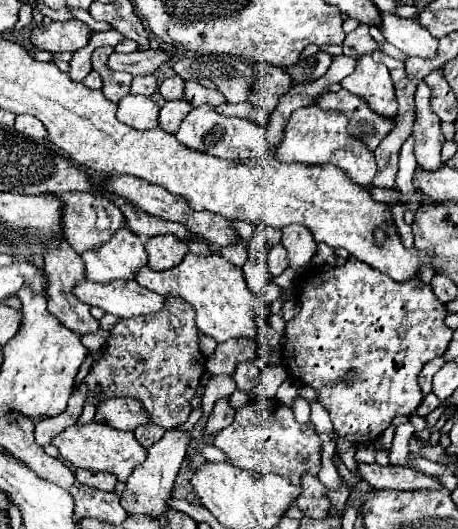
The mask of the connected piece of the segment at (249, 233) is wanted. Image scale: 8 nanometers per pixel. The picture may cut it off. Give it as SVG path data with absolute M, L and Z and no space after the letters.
M233 221L233 227L239 231L241 239L247 241L247 243L255 237L255 225L249 225L249 223L245 223L245 221Z

